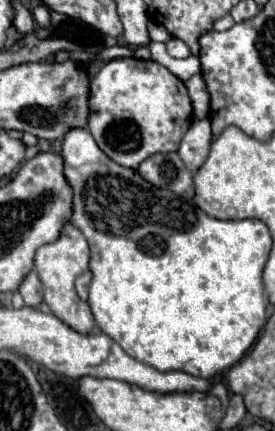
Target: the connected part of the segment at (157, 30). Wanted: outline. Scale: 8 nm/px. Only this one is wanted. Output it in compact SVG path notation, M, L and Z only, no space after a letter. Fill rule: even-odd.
M150 21L147 30L152 41L166 44L170 39L170 33L161 24Z

